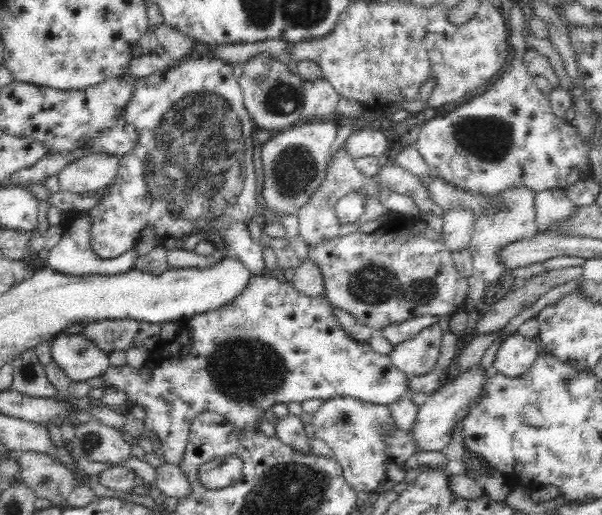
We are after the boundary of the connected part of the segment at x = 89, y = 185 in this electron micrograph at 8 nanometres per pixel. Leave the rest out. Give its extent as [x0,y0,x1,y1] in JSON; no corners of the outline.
[54,153,121,194]

